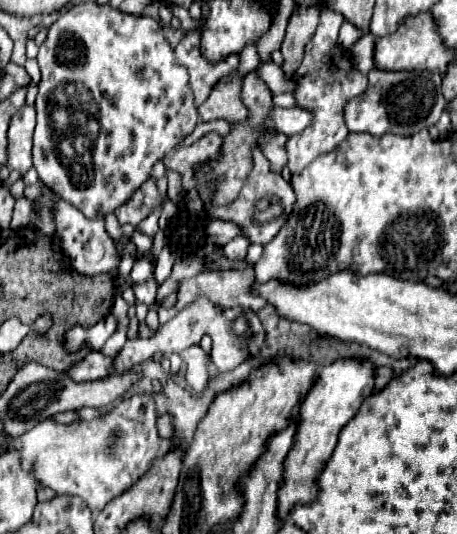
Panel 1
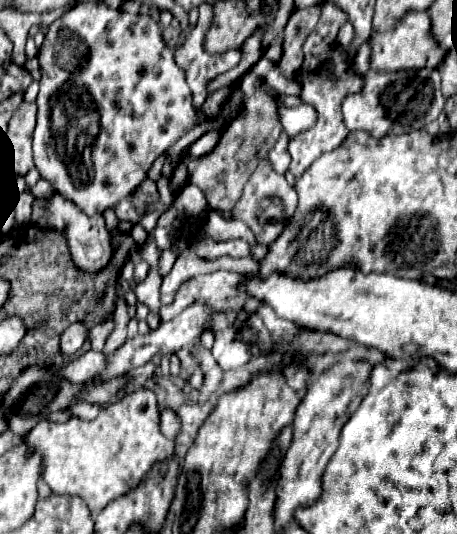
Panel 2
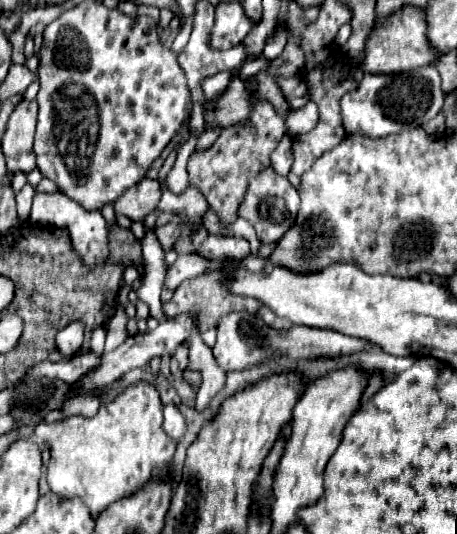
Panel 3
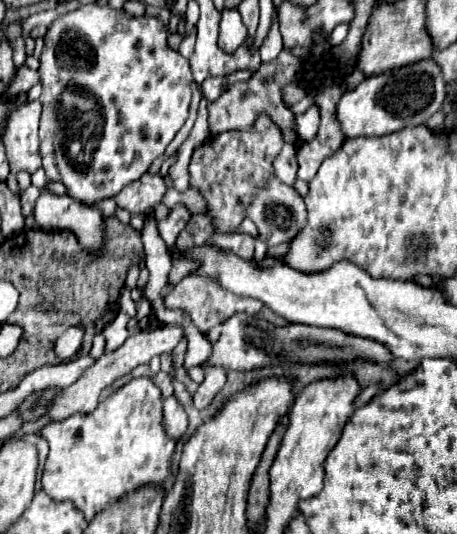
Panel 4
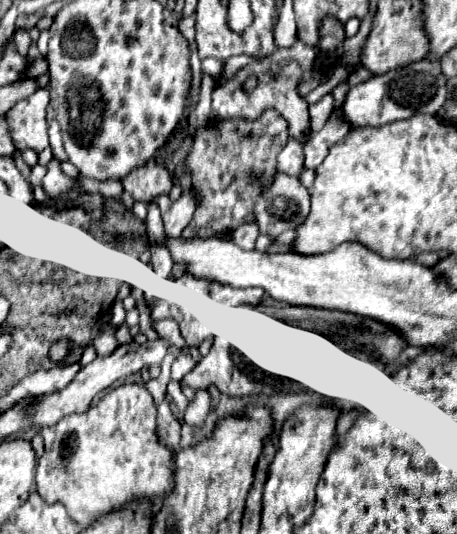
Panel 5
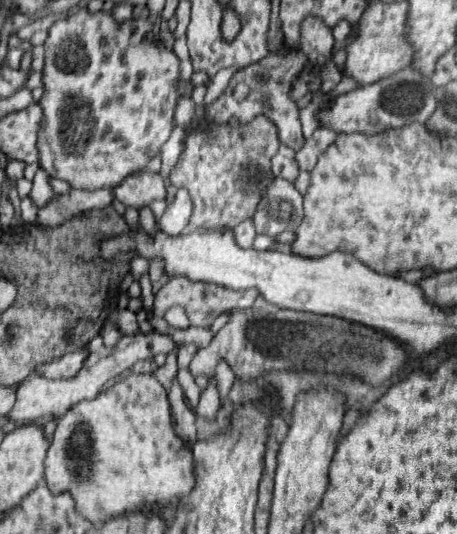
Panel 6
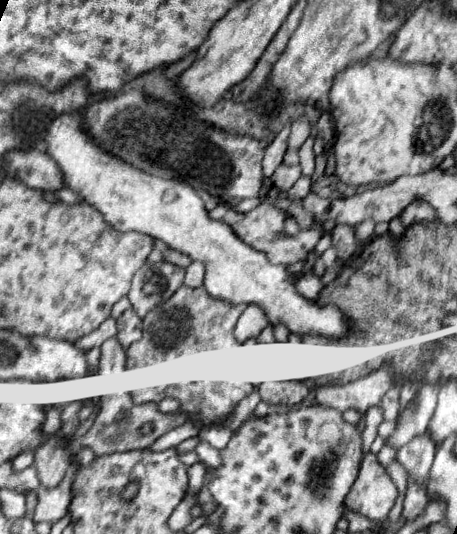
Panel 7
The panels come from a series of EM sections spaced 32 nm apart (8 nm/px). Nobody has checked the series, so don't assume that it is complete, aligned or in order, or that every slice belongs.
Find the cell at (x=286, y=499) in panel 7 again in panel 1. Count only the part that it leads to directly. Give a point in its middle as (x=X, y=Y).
(x=111, y=102)

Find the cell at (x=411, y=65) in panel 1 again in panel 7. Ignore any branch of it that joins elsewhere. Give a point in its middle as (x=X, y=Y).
(x=12, y=425)

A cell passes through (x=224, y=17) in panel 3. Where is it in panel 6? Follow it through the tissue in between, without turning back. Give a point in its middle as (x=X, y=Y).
(x=231, y=25)

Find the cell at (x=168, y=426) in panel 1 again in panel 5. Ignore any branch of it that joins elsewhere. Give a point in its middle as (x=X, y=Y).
(x=169, y=428)

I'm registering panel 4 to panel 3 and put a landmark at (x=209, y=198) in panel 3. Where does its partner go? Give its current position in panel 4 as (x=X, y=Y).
(x=211, y=197)

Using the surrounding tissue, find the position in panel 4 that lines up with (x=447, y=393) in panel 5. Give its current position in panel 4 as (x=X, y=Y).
(x=442, y=407)

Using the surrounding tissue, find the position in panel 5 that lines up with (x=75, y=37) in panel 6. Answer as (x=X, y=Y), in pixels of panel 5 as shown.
(x=81, y=20)

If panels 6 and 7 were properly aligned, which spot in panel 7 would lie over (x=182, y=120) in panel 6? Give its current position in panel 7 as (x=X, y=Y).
(x=221, y=427)

